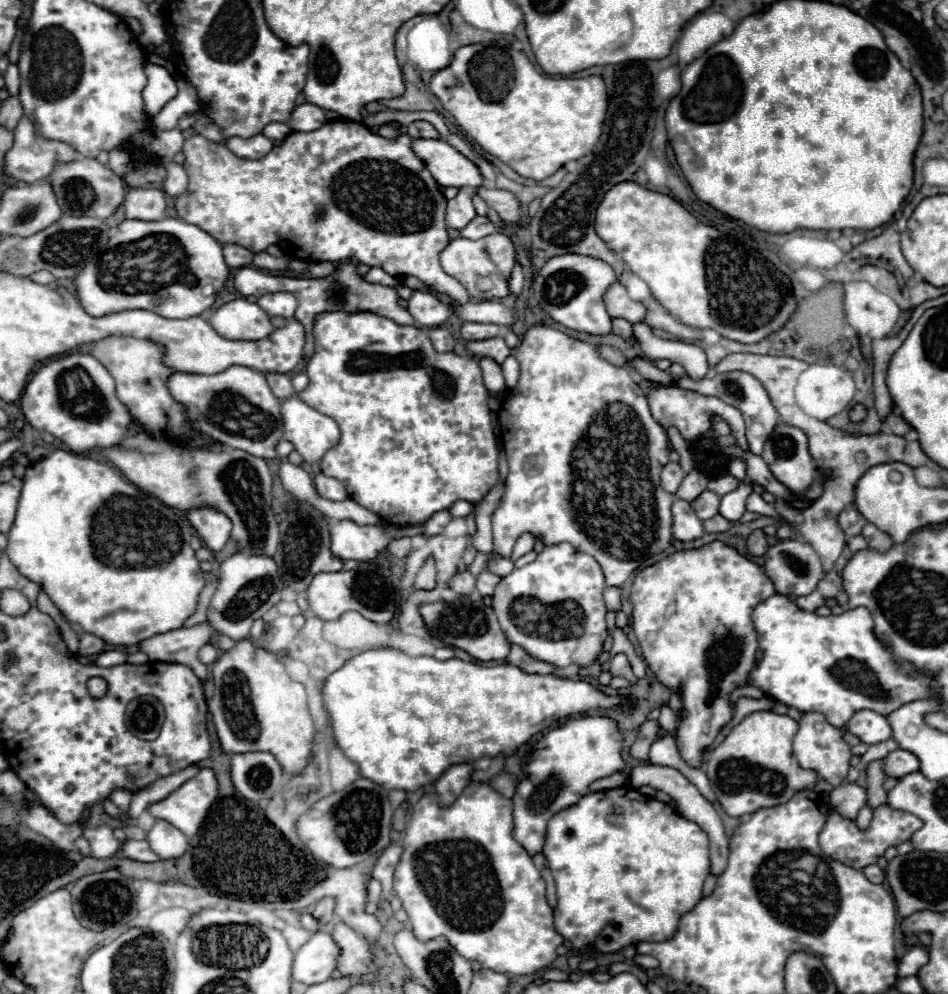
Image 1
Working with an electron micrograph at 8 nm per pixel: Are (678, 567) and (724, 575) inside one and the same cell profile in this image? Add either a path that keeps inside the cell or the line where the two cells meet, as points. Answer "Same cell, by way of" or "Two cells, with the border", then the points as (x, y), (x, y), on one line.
Same cell, by way of (701, 571)

